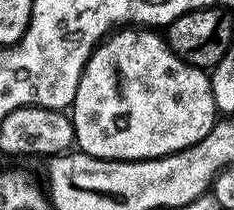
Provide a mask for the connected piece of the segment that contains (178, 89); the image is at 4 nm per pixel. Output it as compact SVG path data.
M142 26L123 27L107 36L88 58L76 86L72 119L77 147L89 156L105 160L155 160L191 148L203 140L216 123L209 75L187 64L154 32L157 31Z

